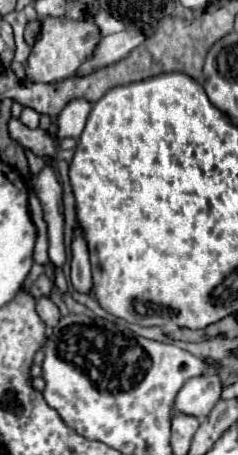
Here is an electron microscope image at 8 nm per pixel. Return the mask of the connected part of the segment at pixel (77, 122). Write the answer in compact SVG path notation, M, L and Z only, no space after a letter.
M74 100L74 102L68 102L66 108L58 114L56 118L56 126L58 126L58 138L74 138L78 140L82 136L82 130L86 126L86 118L92 110L92 104L86 102L86 100Z

